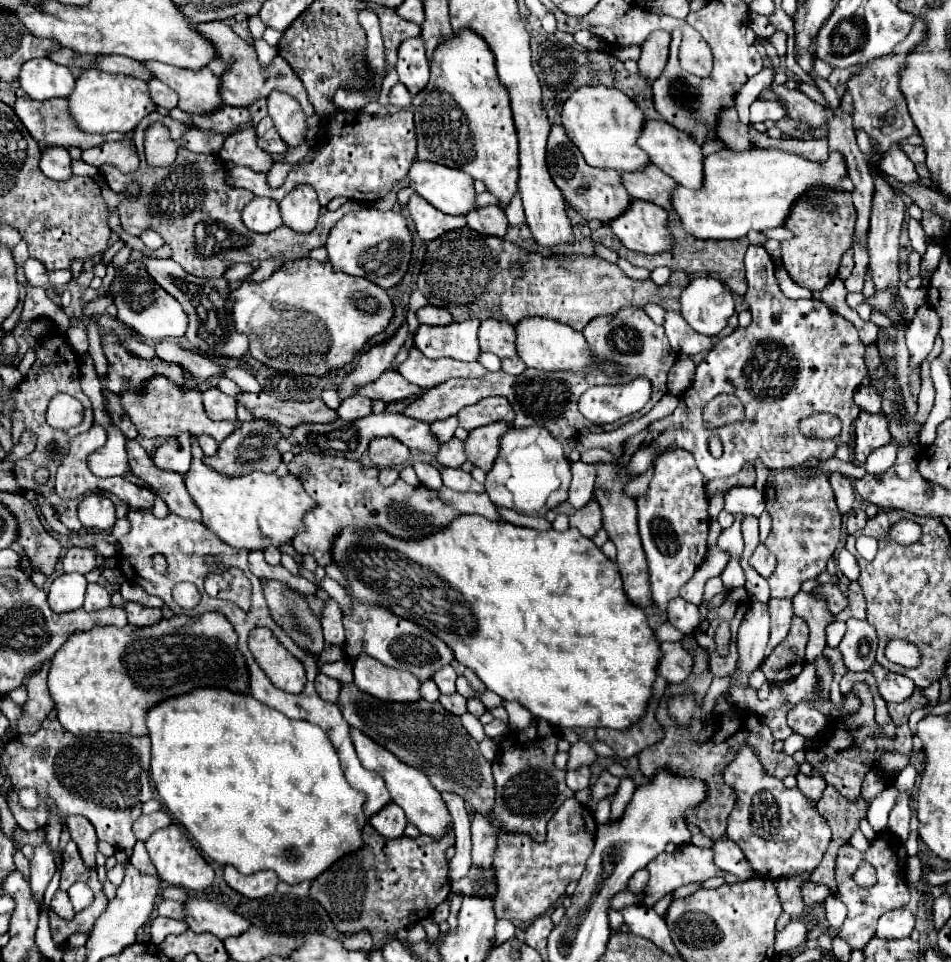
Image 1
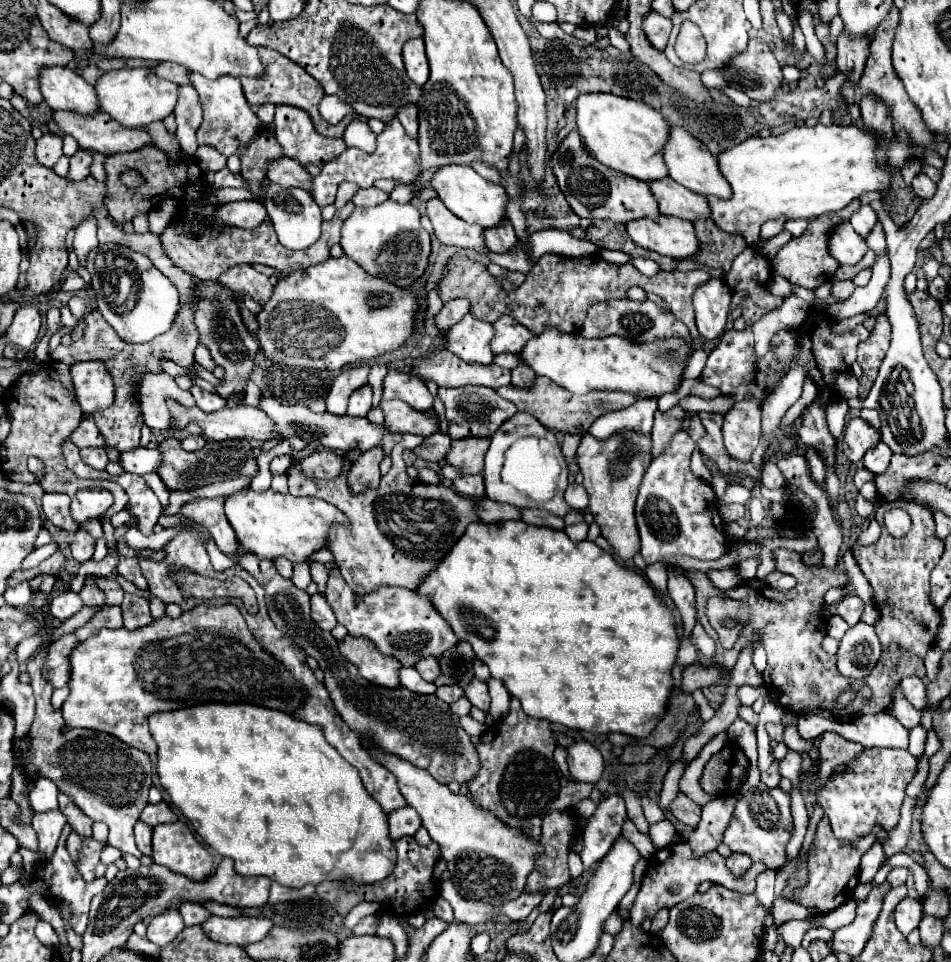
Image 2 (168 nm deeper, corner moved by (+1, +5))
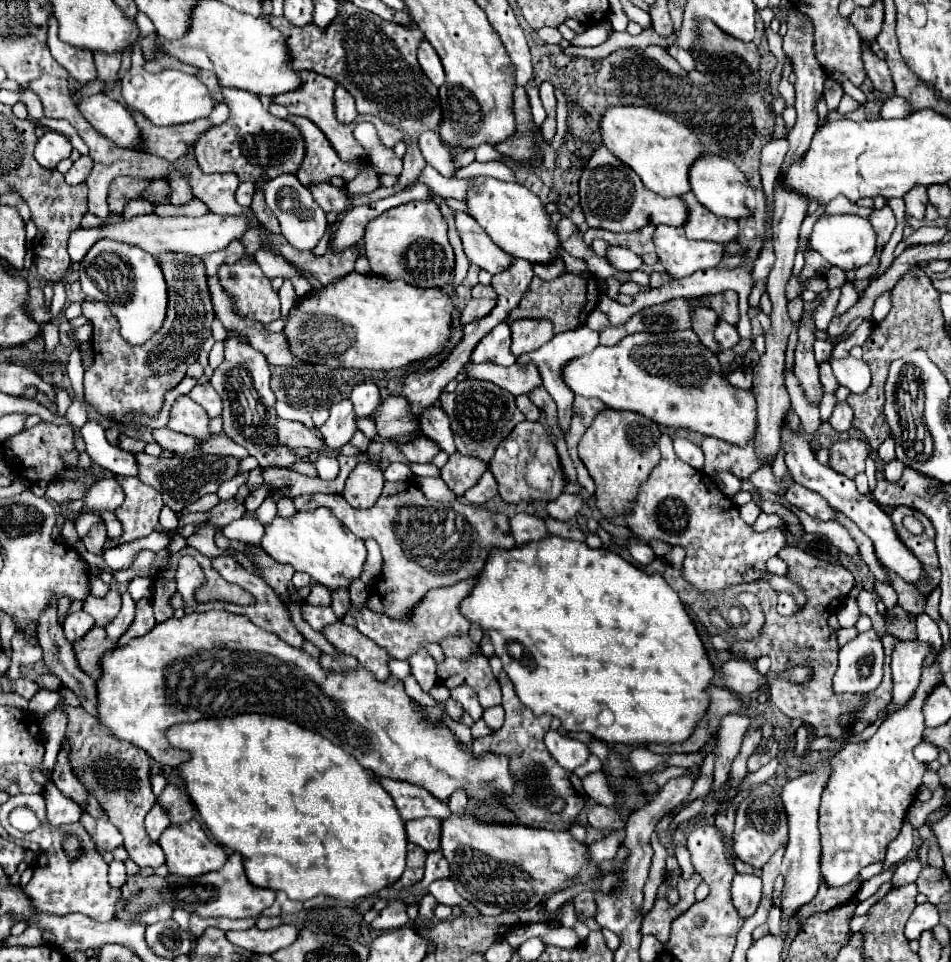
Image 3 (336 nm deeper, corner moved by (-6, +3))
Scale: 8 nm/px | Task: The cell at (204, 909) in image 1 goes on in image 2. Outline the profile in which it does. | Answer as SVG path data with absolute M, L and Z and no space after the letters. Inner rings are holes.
M212 916L212 920L204 922L204 932L222 944L246 946L252 942L260 942L270 928L274 926L268 918L220 918Z

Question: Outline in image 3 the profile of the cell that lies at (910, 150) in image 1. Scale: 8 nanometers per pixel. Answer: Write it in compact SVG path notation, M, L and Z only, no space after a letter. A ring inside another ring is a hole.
M915 186L909 190L909 194L903 196L905 200L905 210L917 218L917 220L923 220L925 216L925 206L927 206L927 190L923 186Z

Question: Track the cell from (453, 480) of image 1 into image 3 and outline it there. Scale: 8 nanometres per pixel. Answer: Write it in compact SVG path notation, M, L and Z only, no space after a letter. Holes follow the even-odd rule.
M487 470L487 472L479 478L479 482L463 494L463 498L465 498L469 504L485 504L485 502L489 502L495 494L497 494L497 482L495 482L493 474Z

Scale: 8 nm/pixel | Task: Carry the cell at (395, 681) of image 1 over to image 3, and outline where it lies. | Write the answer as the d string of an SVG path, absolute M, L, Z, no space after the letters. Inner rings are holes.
M337 622L333 626L327 626L323 634L337 650L341 650L343 654L355 656L359 660L359 666L373 672L377 680L385 682L391 676L389 672L391 656L387 654L387 650L377 646L371 638L363 636L357 628Z

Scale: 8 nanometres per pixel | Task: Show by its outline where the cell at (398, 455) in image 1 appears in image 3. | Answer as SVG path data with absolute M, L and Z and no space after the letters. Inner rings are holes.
M369 460L353 468L353 472L347 478L343 496L353 508L369 508L377 502L383 490L383 484L385 484L385 478L383 478L381 466Z

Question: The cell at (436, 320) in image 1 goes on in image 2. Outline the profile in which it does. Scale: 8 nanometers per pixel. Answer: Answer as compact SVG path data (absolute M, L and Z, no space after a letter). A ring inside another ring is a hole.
M456 298L444 304L440 314L436 316L436 324L440 330L448 330L456 322L460 322L468 312L470 312L470 302L466 298Z

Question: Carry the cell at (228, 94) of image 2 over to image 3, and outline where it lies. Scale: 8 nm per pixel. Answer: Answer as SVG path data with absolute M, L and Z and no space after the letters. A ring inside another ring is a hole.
M221 88L223 100L229 106L229 118L221 126L199 136L195 142L195 158L203 172L235 172L239 180L255 182L257 178L275 178L279 174L295 174L303 160L303 138L289 120L275 118L263 108L257 94L235 88Z

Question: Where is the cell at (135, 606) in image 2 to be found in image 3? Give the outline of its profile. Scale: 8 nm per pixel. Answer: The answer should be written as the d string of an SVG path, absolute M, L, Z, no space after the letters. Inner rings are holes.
M143 598L137 602L137 610L135 610L135 620L129 626L129 630L119 638L119 644L127 644L131 638L137 636L145 636L151 628L155 626L155 618L153 618L153 608L151 608L151 600Z

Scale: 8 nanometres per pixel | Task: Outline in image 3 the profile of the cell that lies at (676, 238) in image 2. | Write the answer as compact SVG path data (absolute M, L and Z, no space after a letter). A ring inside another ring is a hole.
M657 226L653 242L665 272L673 278L691 276L701 268L715 268L723 256L721 244L691 240L681 226Z

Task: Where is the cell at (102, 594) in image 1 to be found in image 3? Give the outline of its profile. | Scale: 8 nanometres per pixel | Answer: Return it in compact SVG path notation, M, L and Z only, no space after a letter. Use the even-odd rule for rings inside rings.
M111 588L103 598L89 596L83 604L83 610L95 618L97 626L109 624L117 616L119 608L121 608L121 594L115 588Z

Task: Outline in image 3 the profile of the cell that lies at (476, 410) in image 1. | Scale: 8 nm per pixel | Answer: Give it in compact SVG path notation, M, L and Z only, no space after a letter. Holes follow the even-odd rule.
M463 380L457 384L453 392L441 392L439 396L441 408L447 412L451 420L451 430L455 434L455 444L461 454L477 456L489 462L495 454L499 442L507 438L507 434L515 428L515 424L523 422L525 416L515 406L515 396L507 390L493 386L483 380Z

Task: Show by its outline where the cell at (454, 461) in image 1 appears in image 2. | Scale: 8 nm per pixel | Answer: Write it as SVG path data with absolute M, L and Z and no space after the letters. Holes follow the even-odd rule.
M434 432L432 436L428 436L420 446L414 448L414 454L426 462L440 462L444 460L448 448L450 448L450 442L448 440L448 434L444 432Z

